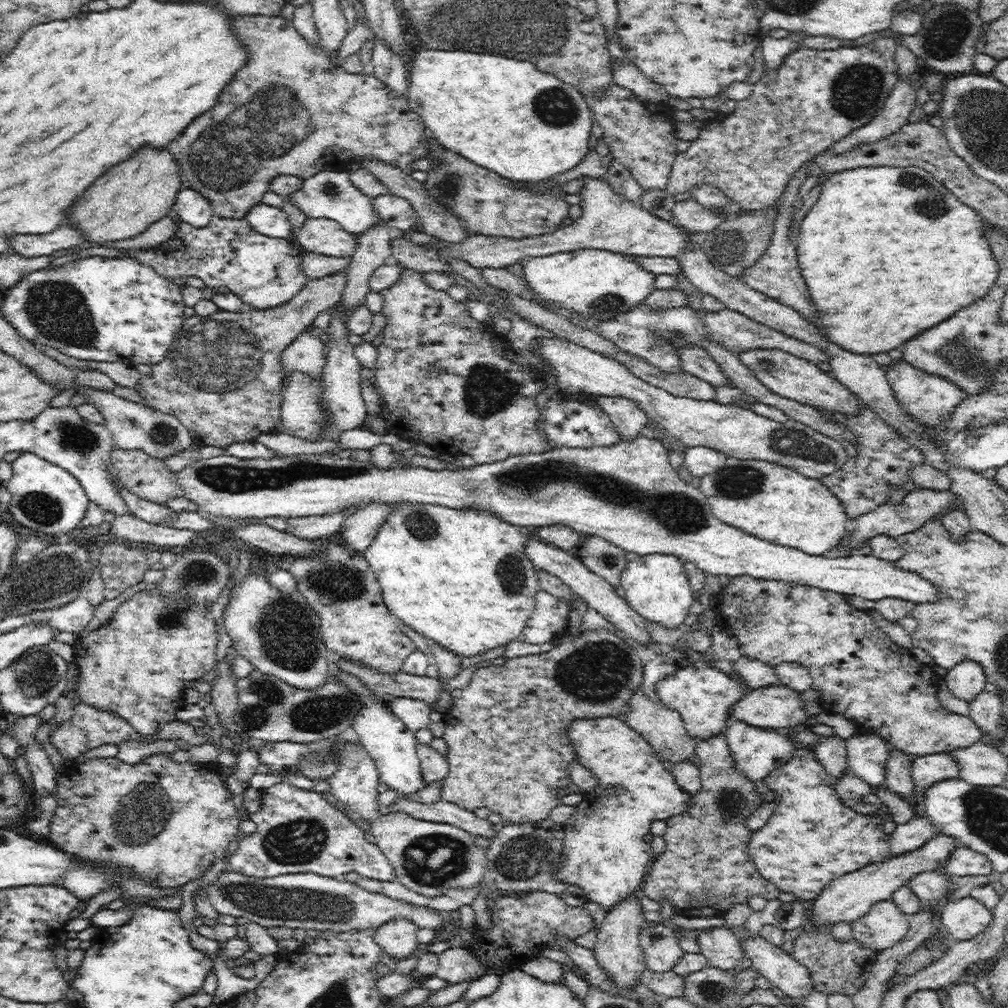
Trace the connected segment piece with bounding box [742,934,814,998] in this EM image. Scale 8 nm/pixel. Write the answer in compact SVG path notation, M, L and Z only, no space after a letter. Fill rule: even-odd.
M754 935L742 942L746 957L752 961L752 968L792 998L806 996L814 989L810 971L799 964L792 955L783 952L782 947L773 946L762 936Z

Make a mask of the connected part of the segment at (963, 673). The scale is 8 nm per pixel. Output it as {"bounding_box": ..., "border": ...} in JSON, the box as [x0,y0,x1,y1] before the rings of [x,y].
{"bounding_box":[945,660,987,703],"border":[[[965,660],[956,664],[947,671],[945,681],[949,691],[957,700],[965,700],[968,703],[978,694],[984,691],[987,677],[984,669],[971,660]]]}

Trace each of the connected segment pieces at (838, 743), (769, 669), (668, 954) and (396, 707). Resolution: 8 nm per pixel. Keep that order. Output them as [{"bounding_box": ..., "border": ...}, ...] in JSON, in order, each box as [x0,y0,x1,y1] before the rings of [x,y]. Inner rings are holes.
[{"bounding_box":[811,735,847,778],"border":[[[838,735],[821,737],[818,744],[811,748],[818,762],[832,778],[842,776],[847,768],[846,739]]]},{"bounding_box":[732,655,780,689],"border":[[[741,655],[741,657],[732,664],[732,667],[740,674],[744,681],[746,681],[750,689],[780,684],[775,667],[756,658]]]},{"bounding_box":[639,923,685,972],"border":[[[669,923],[647,924],[639,937],[645,966],[652,972],[674,969],[685,954]]]},{"bounding_box":[387,697,432,732],"border":[[[394,697],[389,699],[387,704],[393,713],[414,732],[430,724],[432,707],[423,700]]]}]

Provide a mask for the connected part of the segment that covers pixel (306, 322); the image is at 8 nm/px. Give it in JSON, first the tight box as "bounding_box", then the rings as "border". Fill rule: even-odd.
{"bounding_box":[136,271,346,449],"border":[[[336,271],[324,278],[309,280],[290,302],[266,310],[246,306],[241,311],[218,309],[206,316],[185,318],[180,330],[160,364],[154,364],[149,375],[141,375],[136,390],[147,406],[174,416],[190,432],[200,446],[225,449],[234,442],[256,441],[262,434],[279,432],[281,424],[282,384],[287,372],[281,363],[281,354],[298,335],[302,334],[323,310],[340,303],[346,271]]]}

